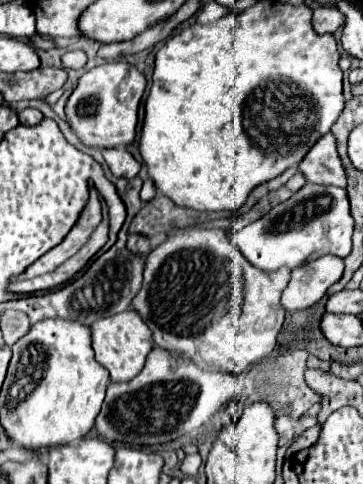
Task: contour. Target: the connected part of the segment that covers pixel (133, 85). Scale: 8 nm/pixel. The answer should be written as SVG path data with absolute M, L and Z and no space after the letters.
M108 62L82 74L78 86L66 104L66 114L72 130L86 146L108 148L128 146L136 138L138 106L146 90L146 78L128 62Z

